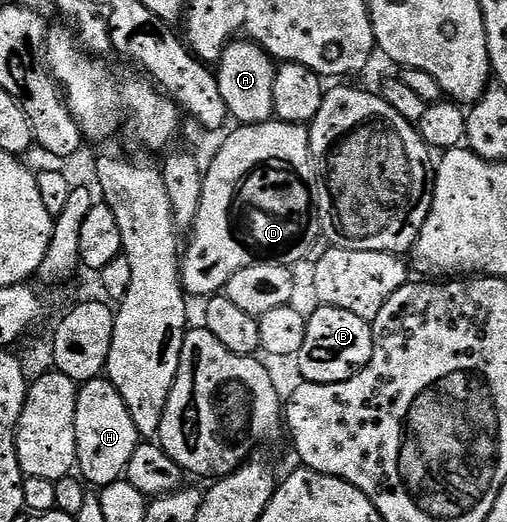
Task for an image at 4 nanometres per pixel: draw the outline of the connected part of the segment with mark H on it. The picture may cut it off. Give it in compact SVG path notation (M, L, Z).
M108 378L84 381L78 387L75 402L77 468L84 483L104 486L122 479L138 443L135 422L131 422L131 414L127 414L127 406L123 398L119 398L119 390L115 390L113 383Z

